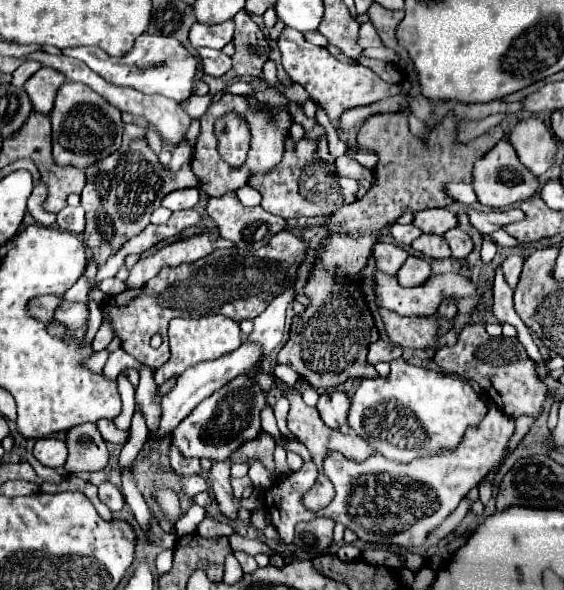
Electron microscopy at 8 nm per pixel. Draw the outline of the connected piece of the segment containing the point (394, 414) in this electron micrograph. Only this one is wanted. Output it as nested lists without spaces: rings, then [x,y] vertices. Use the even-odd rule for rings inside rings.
[[[397,359],[393,361],[389,377],[361,381],[351,397],[347,423],[379,455],[397,463],[411,463],[419,457],[437,455],[441,449],[453,451],[465,431],[477,427],[485,413],[487,405],[465,379],[421,369]]]

